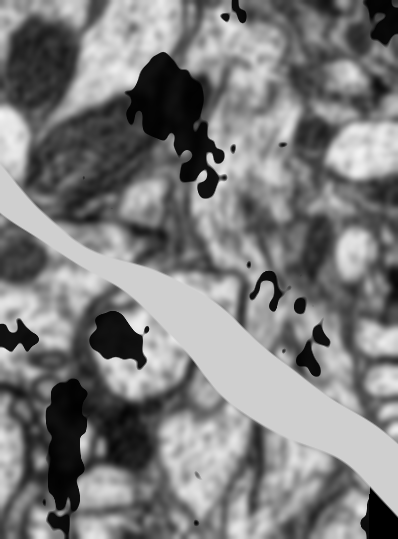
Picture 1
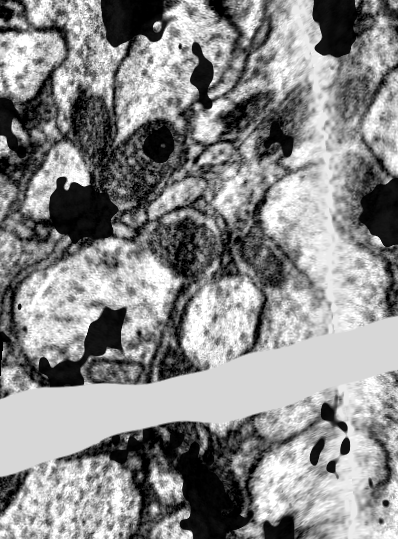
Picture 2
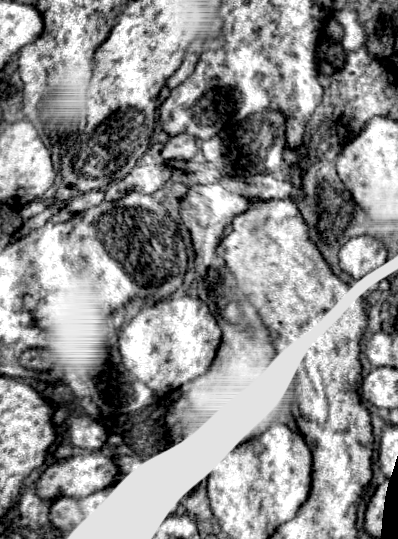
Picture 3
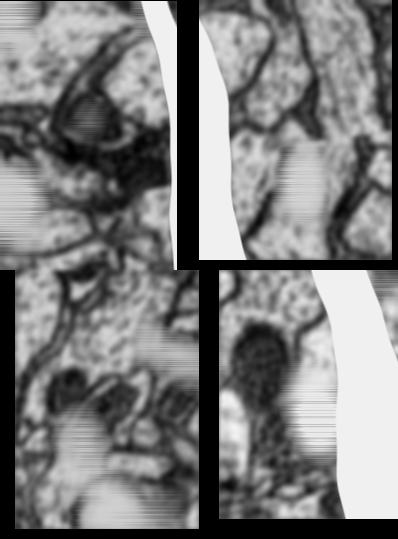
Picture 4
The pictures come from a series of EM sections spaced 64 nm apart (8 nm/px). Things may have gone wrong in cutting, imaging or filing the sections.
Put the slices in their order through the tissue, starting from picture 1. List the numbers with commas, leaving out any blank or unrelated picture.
1, 4, 2, 3

